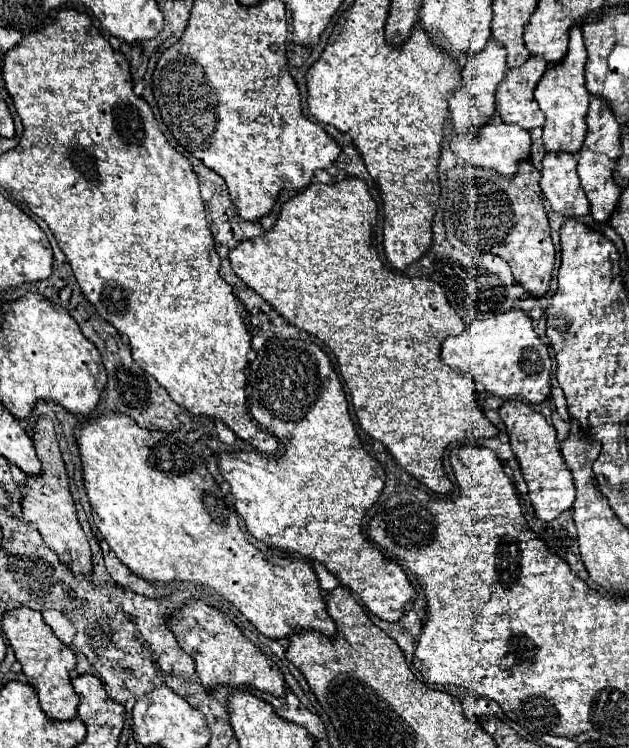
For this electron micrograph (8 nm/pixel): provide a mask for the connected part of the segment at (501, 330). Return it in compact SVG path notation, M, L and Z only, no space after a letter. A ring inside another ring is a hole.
M510 310L486 320L472 320L462 334L448 336L442 342L442 360L450 368L470 374L494 396L540 404L550 394L552 362L548 346L536 336L532 320L524 310Z

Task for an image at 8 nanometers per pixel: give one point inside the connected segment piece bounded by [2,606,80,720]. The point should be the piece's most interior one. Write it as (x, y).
(47, 662)

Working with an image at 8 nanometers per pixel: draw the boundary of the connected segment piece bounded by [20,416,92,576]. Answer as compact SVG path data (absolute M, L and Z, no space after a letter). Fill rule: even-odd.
M40 416L36 420L34 432L32 432L32 440L34 440L34 448L36 454L42 462L42 472L38 476L26 476L24 480L24 488L22 488L22 516L34 524L34 528L42 534L46 546L50 546L58 558L66 564L70 564L74 574L90 574L90 566L92 566L92 554L90 554L90 546L86 540L86 534L78 522L76 516L76 508L74 508L74 500L70 494L70 484L68 484L68 474L66 474L66 466L62 462L60 456L60 448L54 436L54 422L48 416Z

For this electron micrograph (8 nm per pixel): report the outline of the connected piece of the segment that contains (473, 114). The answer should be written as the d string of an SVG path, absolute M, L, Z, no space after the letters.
M490 40L482 52L476 52L468 58L468 64L462 68L462 86L452 92L448 98L448 110L452 124L458 132L476 132L482 124L486 124L494 116L494 94L500 80L506 76L506 48L502 44Z

